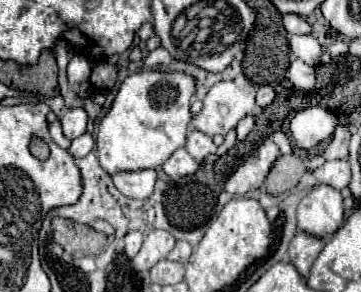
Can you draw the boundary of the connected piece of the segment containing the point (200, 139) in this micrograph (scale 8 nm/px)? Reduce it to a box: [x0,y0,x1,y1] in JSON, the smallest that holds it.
[185,130,217,162]

